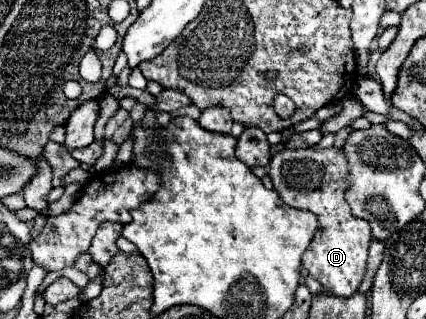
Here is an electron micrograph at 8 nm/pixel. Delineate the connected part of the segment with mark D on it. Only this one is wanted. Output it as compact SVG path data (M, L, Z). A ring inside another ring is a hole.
M281 148L269 164L269 178L279 192L281 200L291 208L309 210L317 216L319 228L301 256L303 268L321 282L321 286L335 296L351 296L357 292L363 276L371 230L365 220L351 214L345 202L345 186L349 186L349 168L343 150L337 148Z

